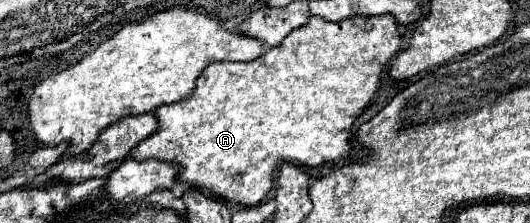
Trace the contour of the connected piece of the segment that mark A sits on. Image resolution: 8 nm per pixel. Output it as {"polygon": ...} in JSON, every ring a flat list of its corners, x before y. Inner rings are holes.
{"polygon":[[369,16,369,18,347,18,343,22,325,22,323,18,309,18,309,22,301,28,295,28,291,34,287,34,283,38,283,42,275,48,271,48,269,52,265,52,263,56,259,56,253,62,217,62,211,64,203,70,203,74,197,78,195,90,191,96,173,102,173,104,165,104,153,110,155,118,157,118,157,130,147,136,145,140,141,140,131,152,129,158,131,160,159,160,159,162,167,162,167,164,175,164,179,168,177,172,177,182,189,184,195,190,207,190,209,194,225,200,225,202,233,202,233,204,245,204,245,206,257,206,267,192,271,190,273,184,273,174,277,170,277,166,281,166,281,162,293,162,301,164,301,166,321,166,325,162,333,162,337,158,343,158,349,154,351,150,351,126,355,122,355,118,361,114,361,110,371,102,373,94,379,88,379,78,383,72,385,62,389,62,397,50,399,50,399,40,401,40,401,32,397,28,397,22,393,20,393,16]]}

